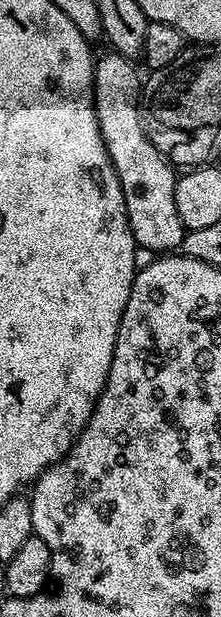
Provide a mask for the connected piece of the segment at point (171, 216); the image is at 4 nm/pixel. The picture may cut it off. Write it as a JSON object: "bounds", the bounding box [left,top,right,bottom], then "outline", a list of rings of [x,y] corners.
{"bounds":[93,49,186,253],"outline":[[[112,49],[106,50],[106,55],[96,60],[93,69],[93,108],[99,121],[99,133],[103,137],[103,145],[107,145],[107,153],[111,157],[111,165],[119,177],[119,185],[123,189],[123,201],[127,221],[131,225],[133,239],[142,252],[173,253],[180,248],[185,239],[186,227],[180,220],[175,207],[175,189],[179,178],[172,163],[165,158],[159,149],[147,137],[141,124],[141,88],[142,76],[137,76],[137,67],[132,58],[121,55]]]}

